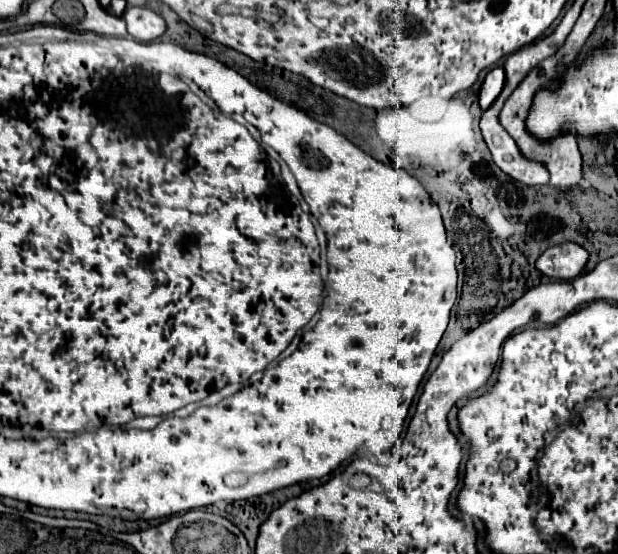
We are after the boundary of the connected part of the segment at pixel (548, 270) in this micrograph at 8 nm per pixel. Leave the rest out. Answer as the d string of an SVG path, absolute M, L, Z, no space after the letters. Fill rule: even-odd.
M561 243L543 251L537 259L537 271L553 279L575 279L581 275L589 253L577 243Z

